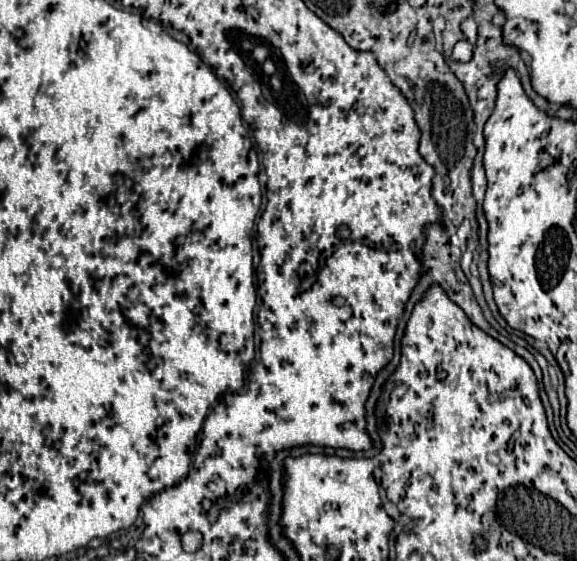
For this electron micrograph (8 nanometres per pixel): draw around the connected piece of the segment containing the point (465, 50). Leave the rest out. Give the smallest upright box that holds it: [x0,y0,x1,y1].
[452,41,472,61]

